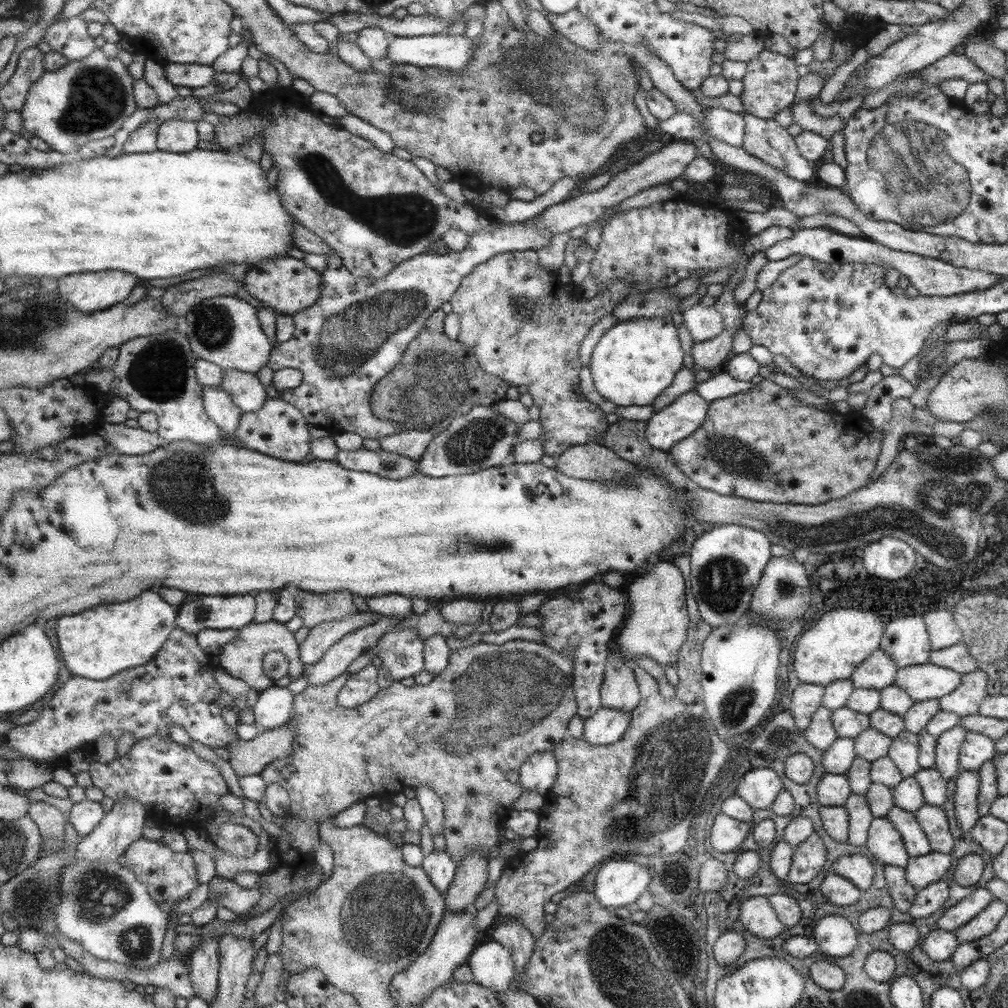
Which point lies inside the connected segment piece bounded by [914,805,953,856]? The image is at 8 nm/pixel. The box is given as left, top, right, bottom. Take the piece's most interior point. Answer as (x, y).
(932, 819)

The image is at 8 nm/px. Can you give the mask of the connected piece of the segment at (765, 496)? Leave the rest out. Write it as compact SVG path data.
M763 378L745 392L710 402L704 423L691 436L676 442L668 452L676 465L689 476L693 487L755 502L818 505L847 497L870 483L882 437L860 411L851 409L839 413L834 409L814 409L794 397L789 390Z

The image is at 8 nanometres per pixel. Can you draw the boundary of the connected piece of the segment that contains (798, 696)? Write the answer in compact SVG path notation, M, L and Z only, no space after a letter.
M800 683L794 688L788 711L794 720L794 727L804 731L811 715L820 707L824 687Z

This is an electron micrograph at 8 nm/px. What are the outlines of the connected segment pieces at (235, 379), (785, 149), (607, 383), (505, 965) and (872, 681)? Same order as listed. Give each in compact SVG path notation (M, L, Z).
M239 369L226 371L220 385L244 412L259 410L269 398L258 375Z
M741 113L744 122L744 135L742 146L745 152L751 153L755 158L765 161L769 166L780 170L785 176L801 182L809 182L813 178L813 164L805 160L797 150L793 137L787 134L786 128L777 125L773 119L765 120L751 114Z
M633 318L604 331L588 363L598 394L615 406L647 406L672 384L681 370L683 350L670 318Z
M497 941L477 945L467 961L472 972L472 982L490 991L504 991L517 976L512 953Z
M879 648L857 665L848 679L854 689L861 687L879 691L893 684L897 671L891 655Z

